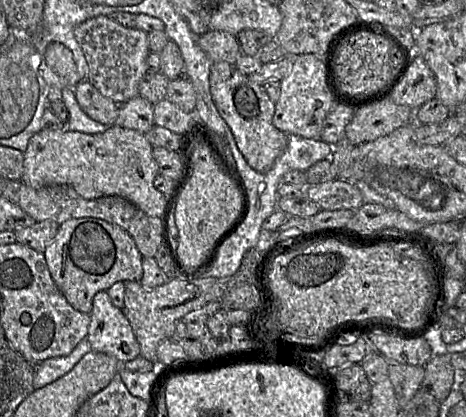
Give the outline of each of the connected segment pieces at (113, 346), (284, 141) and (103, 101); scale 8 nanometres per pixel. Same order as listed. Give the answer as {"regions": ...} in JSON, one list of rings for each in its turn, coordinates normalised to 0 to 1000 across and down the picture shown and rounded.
{"regions":[[[[227,695],[210,698],[197,719],[197,741],[191,751],[195,767],[189,782],[187,813],[195,839],[245,854],[260,871],[300,851],[300,827],[288,803],[277,767],[260,739],[249,736]]],[[[455,146],[448,197],[455,240],[470,273],[496,309],[506,348],[526,384],[545,408],[558,415],[575,412],[618,345],[618,326],[586,300],[590,247],[582,242],[562,204],[541,197],[532,180],[517,175],[504,156],[483,146]]],[[[187,189],[172,194],[159,221],[170,254],[197,288],[230,302],[247,297],[255,252],[221,230]]]]}

